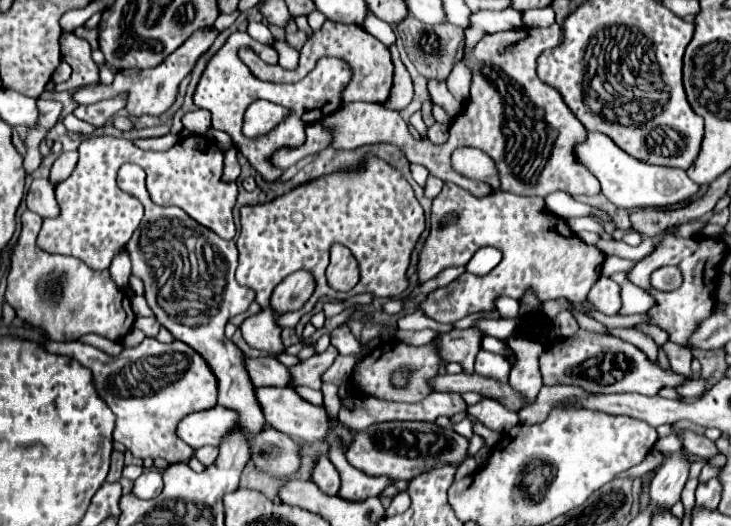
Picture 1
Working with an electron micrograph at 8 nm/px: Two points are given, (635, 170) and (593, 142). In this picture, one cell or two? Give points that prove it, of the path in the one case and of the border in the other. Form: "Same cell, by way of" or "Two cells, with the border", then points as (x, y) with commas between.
Same cell, by way of (613, 152)

